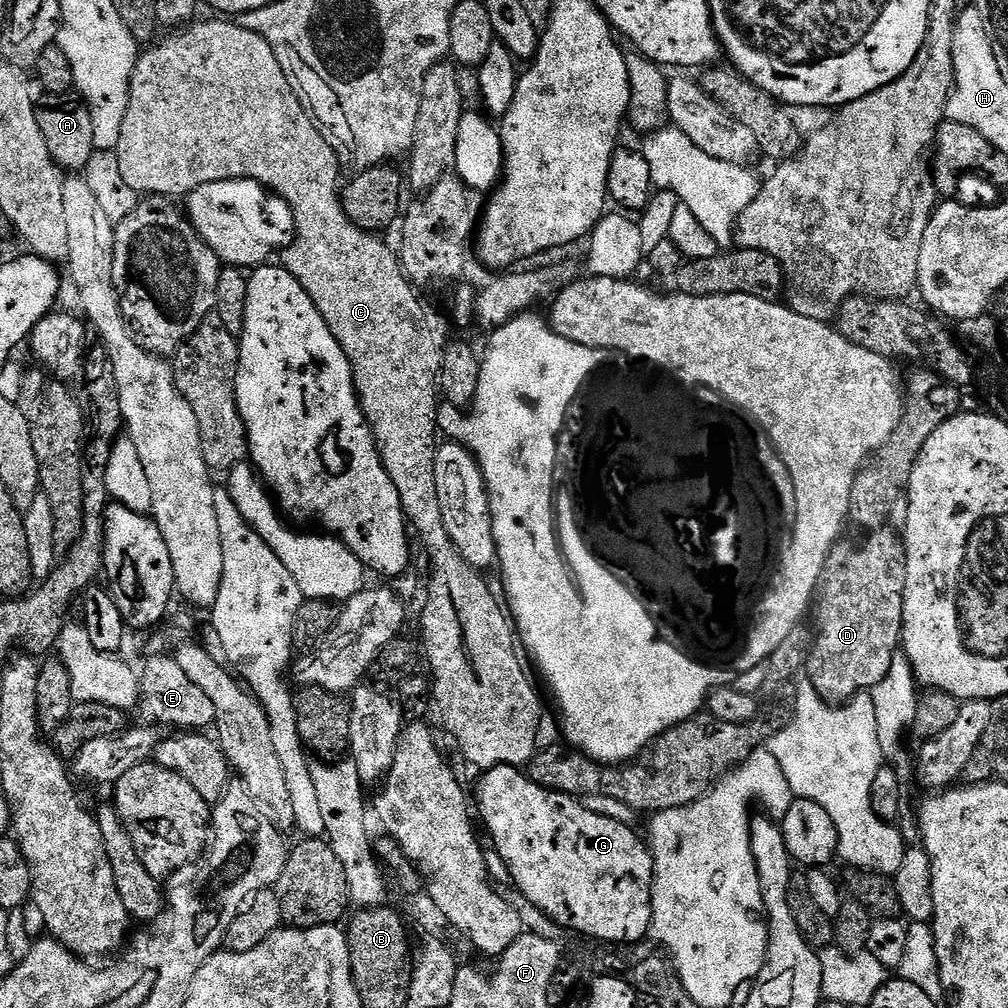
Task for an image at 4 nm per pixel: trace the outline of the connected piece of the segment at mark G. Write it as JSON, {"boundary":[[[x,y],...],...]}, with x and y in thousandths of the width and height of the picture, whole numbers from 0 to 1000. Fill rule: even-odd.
{"boundary":[[[499,758],[498,760],[490,760],[489,762],[483,763],[479,767],[480,770],[476,774],[476,779],[472,782],[472,794],[470,790],[470,798],[476,801],[476,810],[480,813],[480,817],[484,820],[484,825],[488,828],[488,837],[492,840],[492,845],[496,848],[496,853],[498,856],[504,860],[504,865],[508,868],[507,876],[510,878],[511,882],[516,884],[518,887],[522,889],[526,893],[526,895],[530,895],[531,899],[541,905],[541,907],[545,908],[546,911],[550,913],[552,916],[556,916],[560,921],[566,923],[568,926],[576,925],[579,929],[588,929],[591,932],[591,935],[606,935],[608,937],[634,937],[636,934],[640,932],[639,928],[642,930],[644,928],[645,922],[647,920],[647,846],[640,834],[637,832],[636,826],[635,829],[631,826],[632,822],[630,820],[623,820],[618,818],[617,815],[611,815],[607,812],[597,811],[596,808],[585,807],[583,804],[579,804],[578,800],[575,799],[574,793],[570,790],[563,790],[562,788],[558,788],[557,786],[548,786],[544,782],[539,782],[538,780],[534,780],[531,776],[525,772],[516,762],[507,762],[506,760],[502,760]]]}

